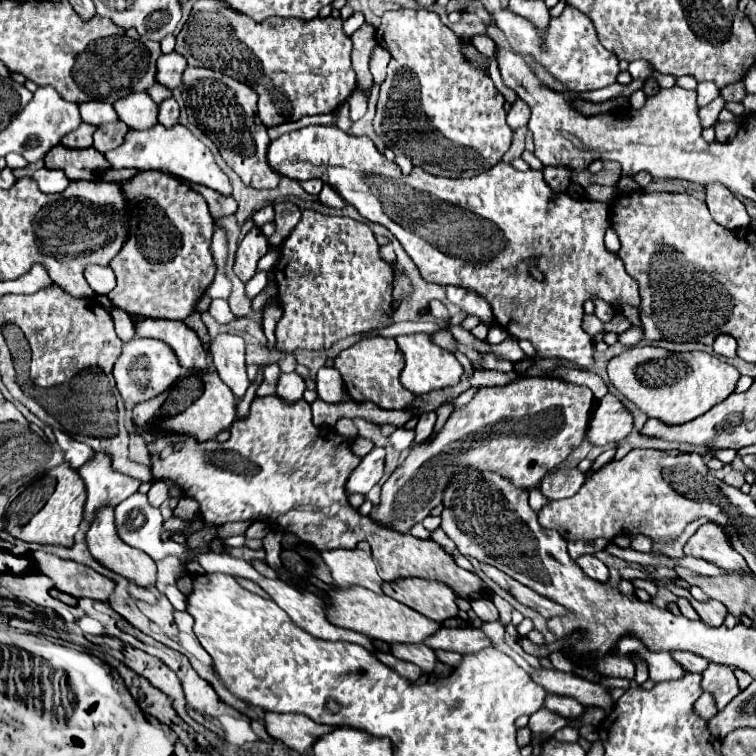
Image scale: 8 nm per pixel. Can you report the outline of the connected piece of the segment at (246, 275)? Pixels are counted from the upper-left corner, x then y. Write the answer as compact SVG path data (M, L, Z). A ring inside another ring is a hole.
M255 225L239 243L233 271L235 275L245 283L255 275L257 261L267 253L267 237L261 233L261 229Z

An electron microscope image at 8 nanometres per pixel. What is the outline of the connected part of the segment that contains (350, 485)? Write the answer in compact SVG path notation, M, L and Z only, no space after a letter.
M375 447L371 453L367 453L347 479L347 491L367 495L369 489L377 485L377 481L383 475L383 459L385 459L385 449L381 447Z

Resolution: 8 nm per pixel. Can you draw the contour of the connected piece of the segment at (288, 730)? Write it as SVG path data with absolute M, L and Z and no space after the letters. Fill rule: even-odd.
M267 713L265 715L267 731L273 739L283 741L289 749L299 753L307 753L315 739L321 739L327 731L335 731L331 725L315 723L303 715L281 715L281 713Z

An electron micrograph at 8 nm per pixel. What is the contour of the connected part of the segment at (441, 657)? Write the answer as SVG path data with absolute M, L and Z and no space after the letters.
M436 650L437 659L443 663L447 663L452 667L456 667L462 660L463 656L459 653L444 651L444 650Z

